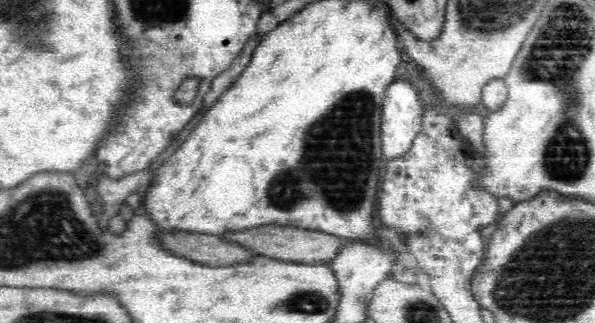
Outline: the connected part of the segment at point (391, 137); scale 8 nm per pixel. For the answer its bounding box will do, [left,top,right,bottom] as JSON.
[381,79,424,163]

